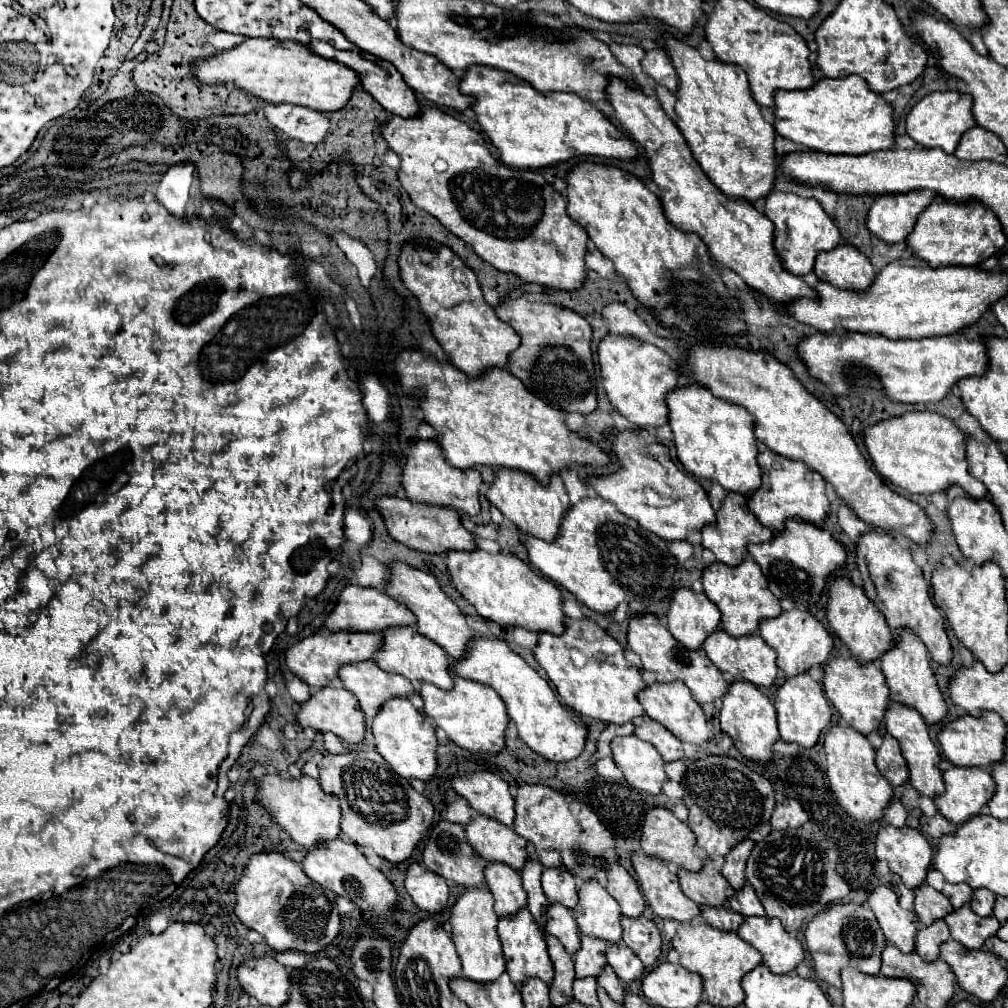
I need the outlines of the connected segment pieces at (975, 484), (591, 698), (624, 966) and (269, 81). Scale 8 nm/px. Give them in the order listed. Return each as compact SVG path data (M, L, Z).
M907 412L905 416L869 426L865 432L865 444L875 470L893 486L925 496L961 486L971 498L983 500L989 496L987 488L967 470L967 438L969 434L957 428L953 420L935 412Z
M567 618L567 628L561 636L547 632L539 634L535 658L545 670L547 678L555 684L561 702L577 714L601 720L605 724L625 724L643 716L637 694L645 690L641 672L623 656L621 644L613 640L591 620Z
M611 946L607 950L607 960L609 966L615 970L615 974L619 976L619 980L623 982L633 982L643 974L643 964L639 962L639 958L635 958L635 954L631 954L631 950L627 950L625 946Z
M249 38L241 46L215 54L207 60L193 62L191 72L203 84L233 82L235 88L245 90L261 100L279 104L299 104L307 108L315 108L319 112L331 112L343 108L353 90L361 84L359 74L355 74L345 64L335 60L327 60L315 54L311 48L295 42L295 40L267 40L267 38Z

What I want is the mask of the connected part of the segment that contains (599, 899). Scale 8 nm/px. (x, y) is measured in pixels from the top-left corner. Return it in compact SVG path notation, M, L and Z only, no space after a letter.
M583 882L579 886L579 910L575 920L585 936L601 938L611 944L621 942L621 910L599 882Z

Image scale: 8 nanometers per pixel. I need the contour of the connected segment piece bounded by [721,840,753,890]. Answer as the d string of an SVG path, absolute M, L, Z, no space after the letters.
M743 840L739 842L739 846L735 846L735 850L731 850L725 858L725 864L723 864L723 870L721 874L727 878L727 882L735 888L735 890L741 890L745 886L745 864L747 864L747 858L751 854L751 848L753 848L753 842L751 840Z

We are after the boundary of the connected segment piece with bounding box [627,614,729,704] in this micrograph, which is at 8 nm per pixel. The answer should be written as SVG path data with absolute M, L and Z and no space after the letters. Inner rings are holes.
M651 614L633 618L631 624L629 624L627 642L629 642L629 648L641 658L643 668L657 676L657 682L675 682L675 680L683 682L691 690L693 698L699 704L715 702L715 700L719 700L727 694L729 682L725 680L723 672L719 672L719 668L713 666L713 662L705 656L703 650L689 652L689 650L681 648L675 642L675 638L671 636L671 632L659 622L659 618L651 616Z

